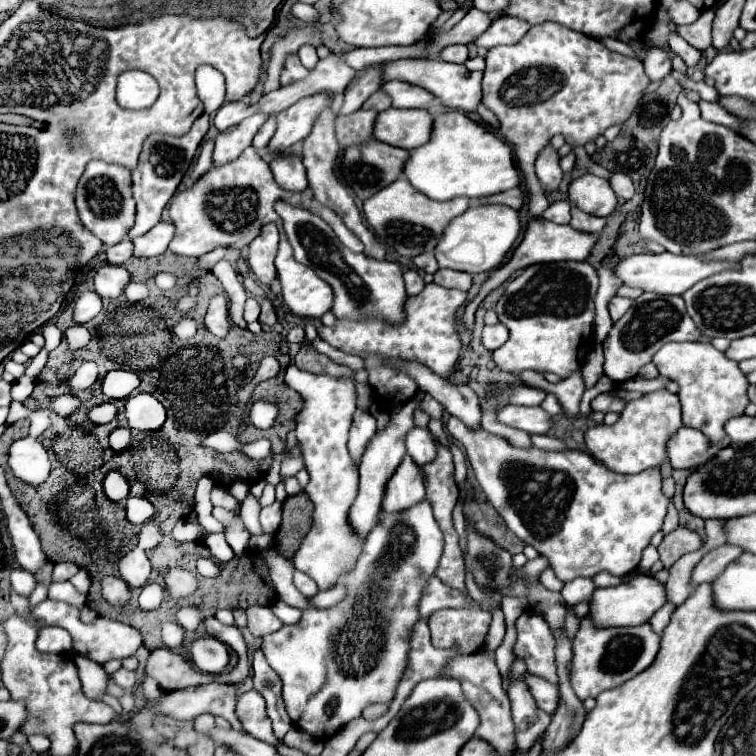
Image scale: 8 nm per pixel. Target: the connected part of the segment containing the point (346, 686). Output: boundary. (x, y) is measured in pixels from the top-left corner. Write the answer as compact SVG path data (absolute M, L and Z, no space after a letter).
M422 500L422 504L414 504L414 508L408 508L406 512L398 512L398 516L382 512L382 520L378 520L376 528L366 538L356 568L344 578L344 584L350 590L348 598L328 610L304 610L298 624L284 626L278 632L262 638L260 648L270 668L274 668L274 672L282 680L282 700L296 728L302 728L304 732L326 740L350 720L358 718L366 706L374 702L388 704L392 700L396 684L406 668L406 652L410 648L408 636L412 624L420 618L418 598L426 584L426 578L434 574L438 566L442 546L442 532L432 516L428 500Z

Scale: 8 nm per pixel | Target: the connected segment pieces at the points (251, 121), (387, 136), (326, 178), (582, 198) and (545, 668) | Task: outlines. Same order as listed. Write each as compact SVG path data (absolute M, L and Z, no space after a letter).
M254 114L246 118L242 124L228 128L226 132L220 132L216 136L216 148L214 148L214 164L224 164L230 160L236 160L244 148L250 146L256 130L268 120L270 114Z
M398 110L380 112L374 122L374 138L398 148L418 148L430 140L432 114L428 110Z
M326 108L326 112L322 112L322 116L318 116L318 120L314 122L312 126L312 132L310 136L304 138L304 150L302 150L302 162L306 166L306 174L308 174L308 182L310 182L310 190L314 194L314 198L328 206L330 210L334 210L342 222L362 240L364 244L364 254L370 256L370 258L376 258L376 260L384 260L384 248L380 246L380 242L374 238L374 234L364 226L362 222L362 216L356 208L353 192L350 188L347 188L346 182L336 174L334 174L334 166L336 166L336 156L338 156L338 142L336 142L336 136L334 136L334 112L330 108Z
M584 174L570 182L568 200L586 214L610 216L616 206L616 194L604 178Z
M528 610L516 620L518 640L514 646L516 656L520 656L528 672L540 676L552 684L558 684L558 664L556 664L556 636L546 624L542 612Z

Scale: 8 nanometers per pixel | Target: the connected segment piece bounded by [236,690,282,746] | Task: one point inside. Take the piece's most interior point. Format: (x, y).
(251, 709)

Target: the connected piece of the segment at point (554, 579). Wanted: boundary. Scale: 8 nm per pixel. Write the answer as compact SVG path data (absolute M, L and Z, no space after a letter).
M546 568L546 570L542 570L542 574L540 574L540 584L543 584L546 588L554 590L554 588L551 587L551 585L556 584L556 592L564 586L562 584L562 580L558 580L558 576L554 576L554 570L552 568Z

